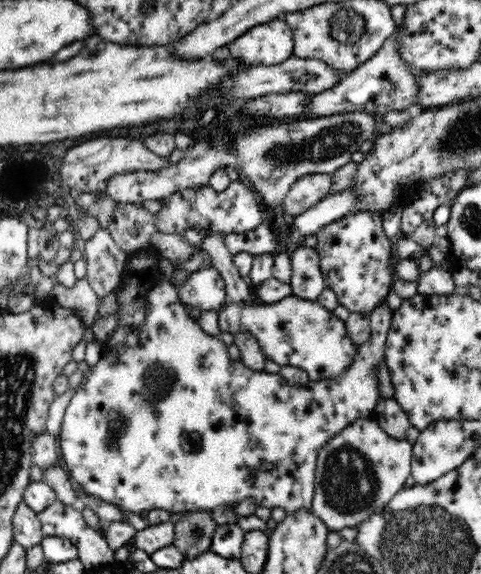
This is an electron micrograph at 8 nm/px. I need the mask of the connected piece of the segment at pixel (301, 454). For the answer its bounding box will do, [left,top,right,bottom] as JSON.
[57,282,392,515]

